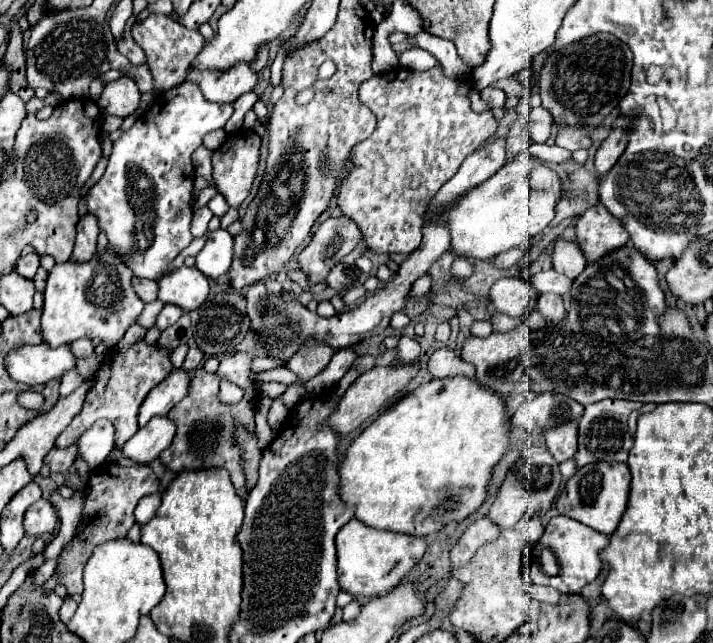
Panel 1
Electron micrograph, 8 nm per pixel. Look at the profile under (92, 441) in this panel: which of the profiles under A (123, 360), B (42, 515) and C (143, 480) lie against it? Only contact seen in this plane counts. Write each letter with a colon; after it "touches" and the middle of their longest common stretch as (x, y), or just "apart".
A: touches (98, 420)
B: apart
C: touches (99, 465)

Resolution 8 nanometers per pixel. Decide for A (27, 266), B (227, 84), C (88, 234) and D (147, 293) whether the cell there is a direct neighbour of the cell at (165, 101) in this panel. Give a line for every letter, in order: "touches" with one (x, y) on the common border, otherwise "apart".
A: apart
B: touches (204, 96)
C: touches (96, 219)
D: touches (146, 278)

